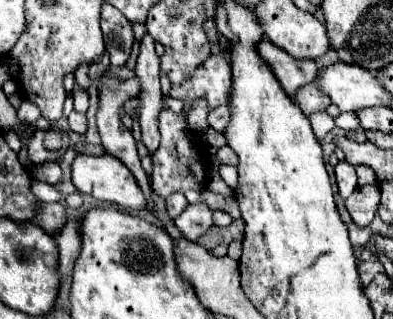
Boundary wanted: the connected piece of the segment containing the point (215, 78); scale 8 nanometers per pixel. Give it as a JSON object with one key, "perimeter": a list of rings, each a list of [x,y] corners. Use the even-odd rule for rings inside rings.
{"perimeter":[[[210,55],[202,67],[184,81],[182,85],[172,87],[170,95],[192,105],[196,97],[206,97],[210,109],[226,105],[230,93],[230,63],[224,55]]]}

